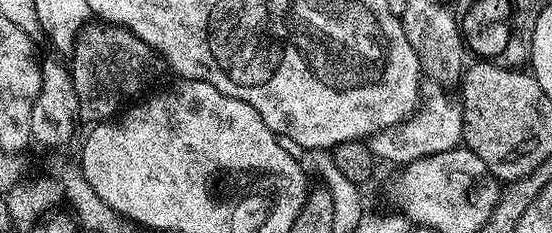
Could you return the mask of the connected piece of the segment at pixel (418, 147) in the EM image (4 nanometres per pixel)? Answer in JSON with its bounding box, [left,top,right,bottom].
[369,82,463,166]

